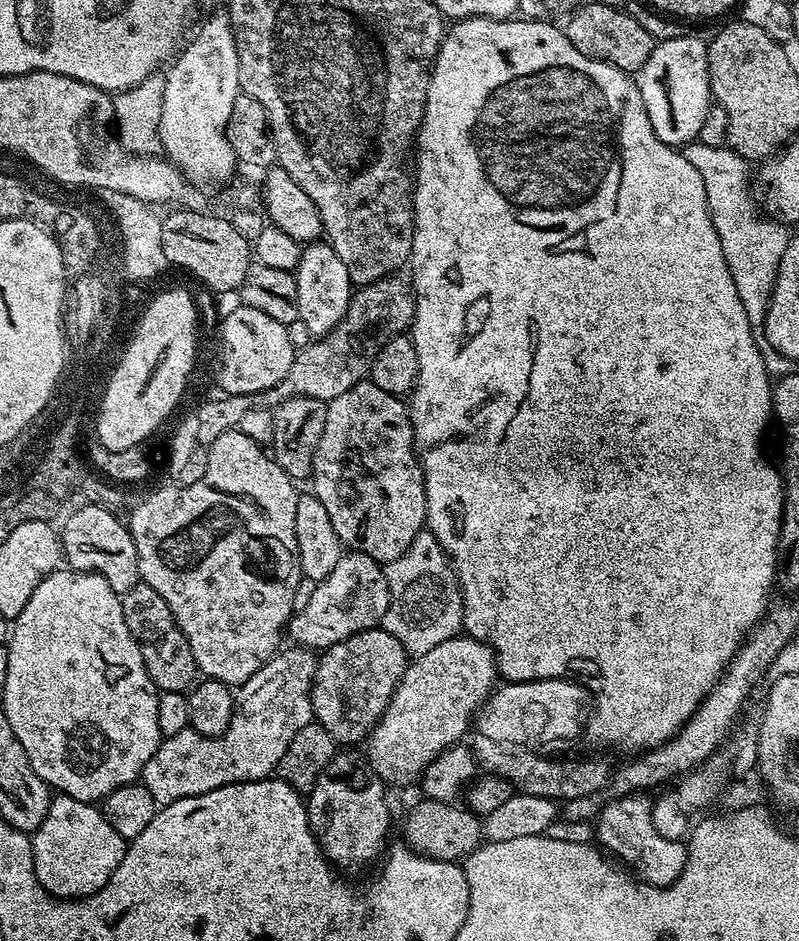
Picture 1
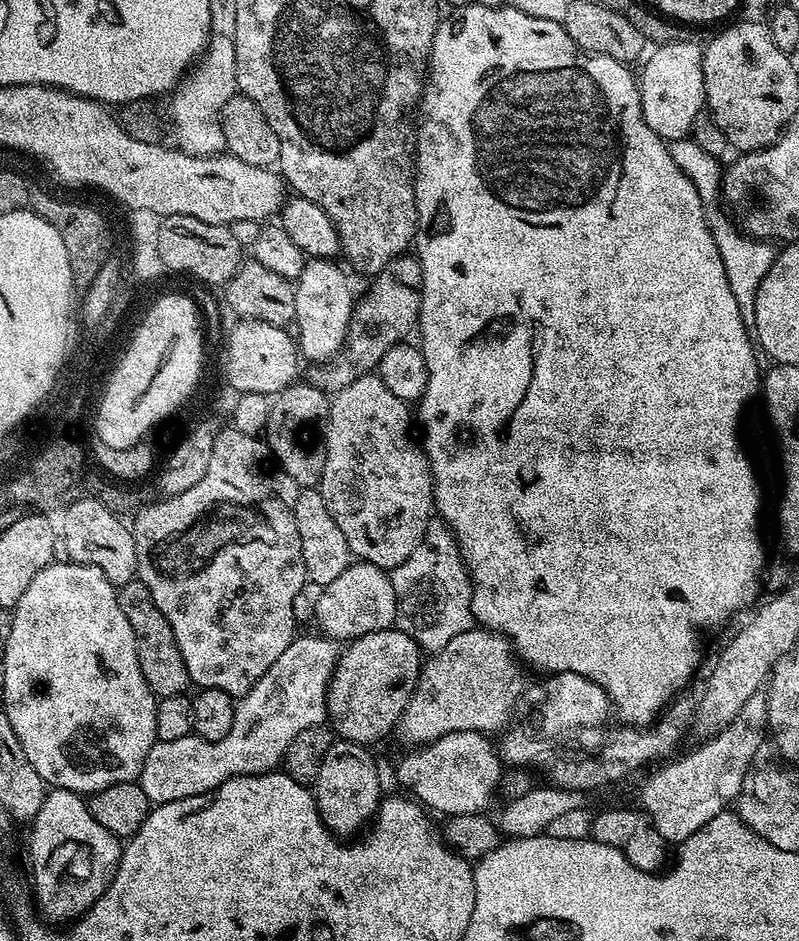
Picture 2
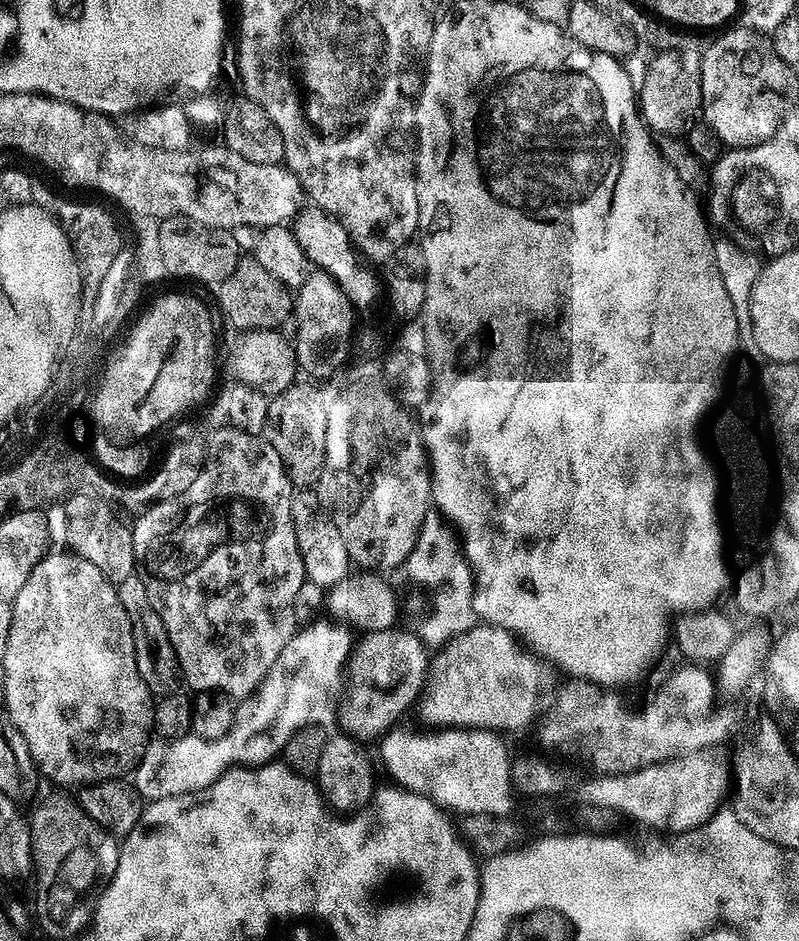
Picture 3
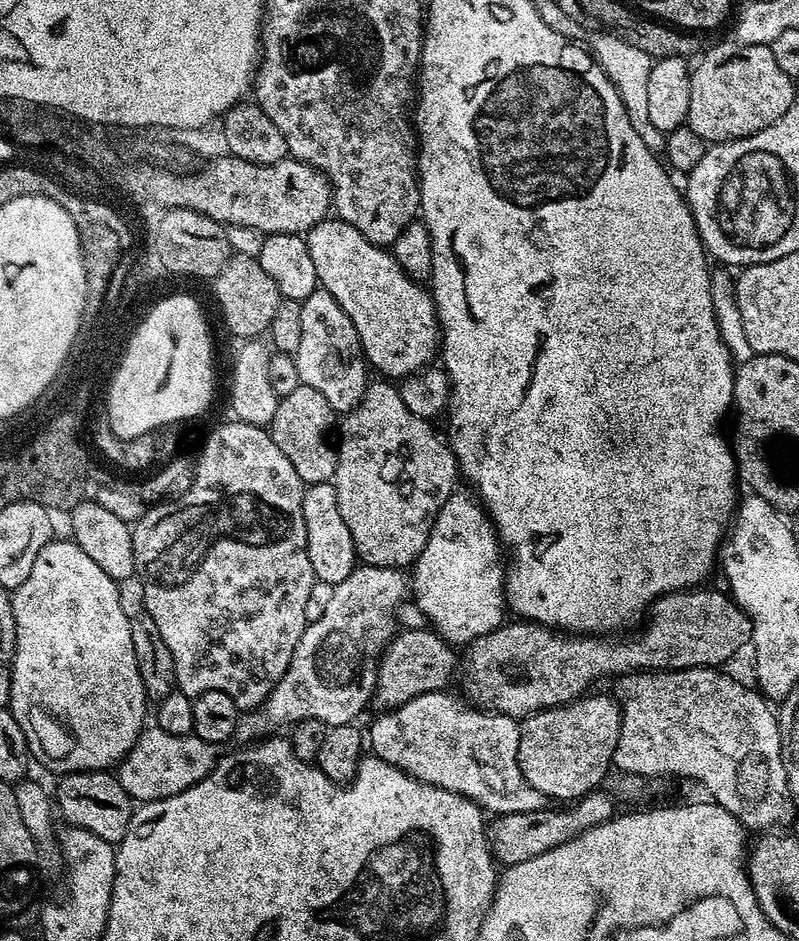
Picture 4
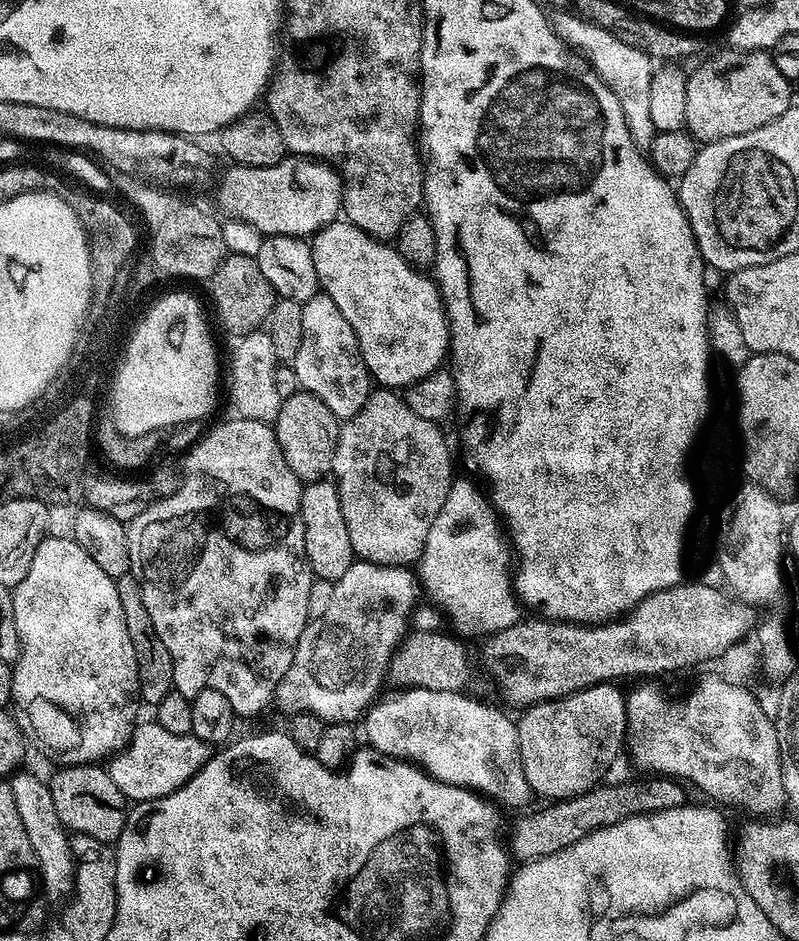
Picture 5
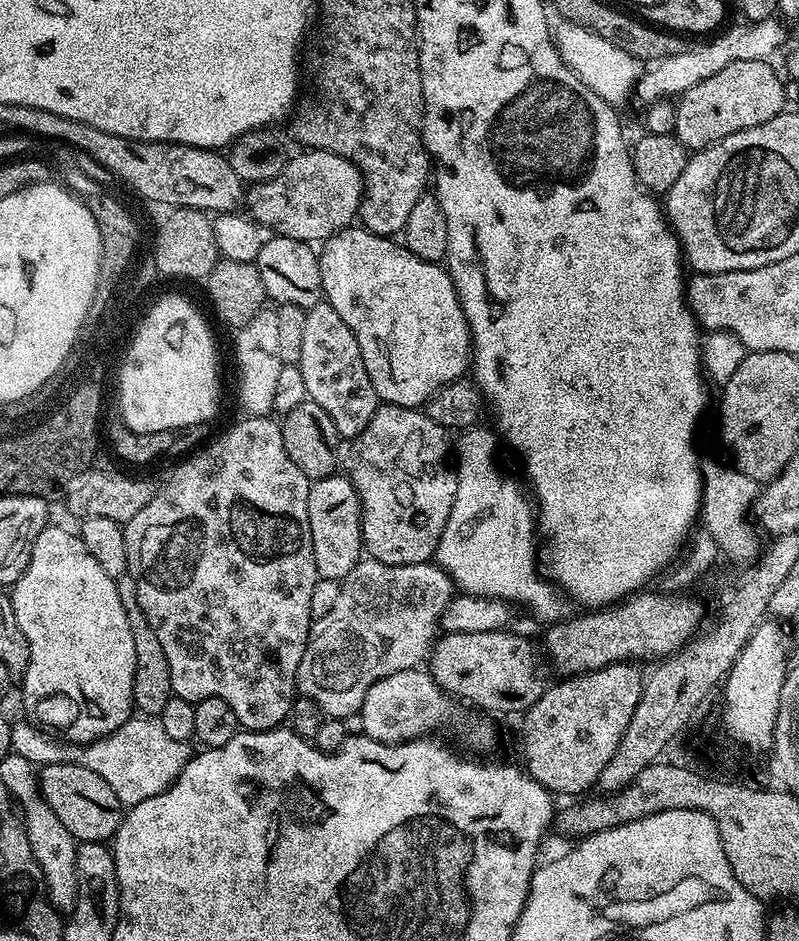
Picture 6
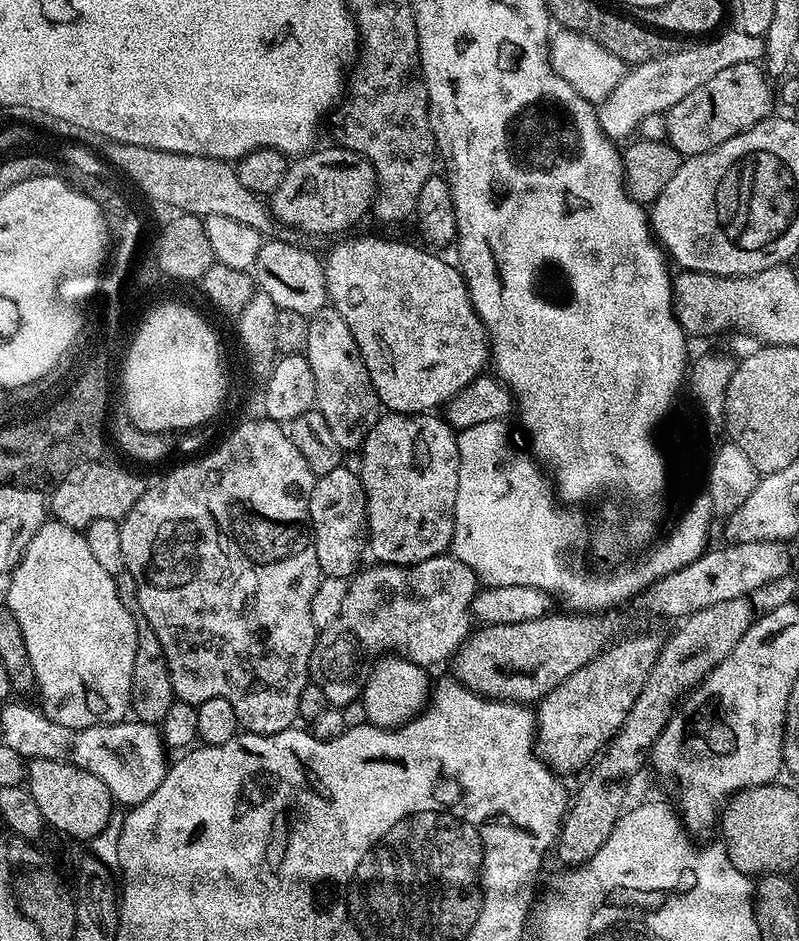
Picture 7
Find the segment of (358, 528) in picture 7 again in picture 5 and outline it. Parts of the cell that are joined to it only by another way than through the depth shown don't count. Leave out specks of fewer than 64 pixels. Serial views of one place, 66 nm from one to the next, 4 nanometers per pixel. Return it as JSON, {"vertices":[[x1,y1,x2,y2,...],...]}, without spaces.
{"vertices":[[328,478,305,483,302,488,300,513,306,530,306,556,312,568,313,577,333,582,342,578,342,574,350,570,354,557,350,530,347,529,347,520,340,501,339,487]]}

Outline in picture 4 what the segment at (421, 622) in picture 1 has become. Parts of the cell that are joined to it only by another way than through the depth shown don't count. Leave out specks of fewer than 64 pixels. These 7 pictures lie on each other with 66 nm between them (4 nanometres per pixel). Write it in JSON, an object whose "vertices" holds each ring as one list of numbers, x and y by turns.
{"vertices":[[453,491,452,496,436,515,434,526,426,538,426,546,416,563,410,568,410,596,416,599,416,608,429,620,435,632,452,646,467,646,473,640,490,634,505,623,506,597,504,577,506,564,502,559,502,548,488,513,467,491]]}

